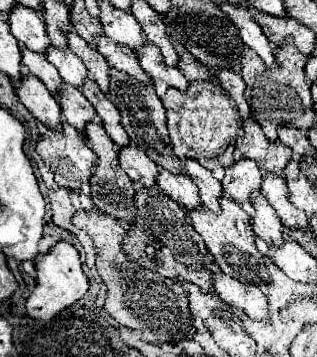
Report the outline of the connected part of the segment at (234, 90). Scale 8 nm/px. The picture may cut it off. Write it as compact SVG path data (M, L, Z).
M215 70L215 76L219 78L219 84L223 86L223 90L235 100L241 118L247 120L251 116L251 108L245 100L245 82L243 82L243 78L233 70Z

